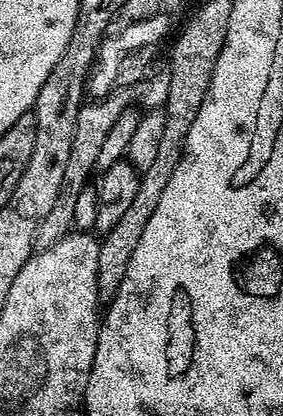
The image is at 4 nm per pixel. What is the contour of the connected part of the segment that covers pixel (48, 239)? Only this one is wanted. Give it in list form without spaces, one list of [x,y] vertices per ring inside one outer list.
[[[160,67],[160,70],[158,69],[145,77],[143,81],[116,87],[113,93],[106,94],[101,101],[89,100],[81,105],[78,111],[78,123],[74,127],[74,143],[70,147],[70,160],[66,163],[66,175],[62,175],[62,191],[58,191],[58,199],[54,203],[54,207],[50,207],[46,219],[42,219],[42,223],[38,223],[38,231],[34,231],[32,248],[35,252],[41,253],[54,247],[54,243],[58,243],[72,229],[74,202],[78,200],[80,192],[89,184],[88,176],[94,173],[98,151],[101,150],[102,143],[105,142],[106,135],[110,132],[110,127],[114,126],[122,111],[126,111],[132,106],[137,106],[144,111],[164,108],[166,95],[170,95],[170,75],[167,68]]]

